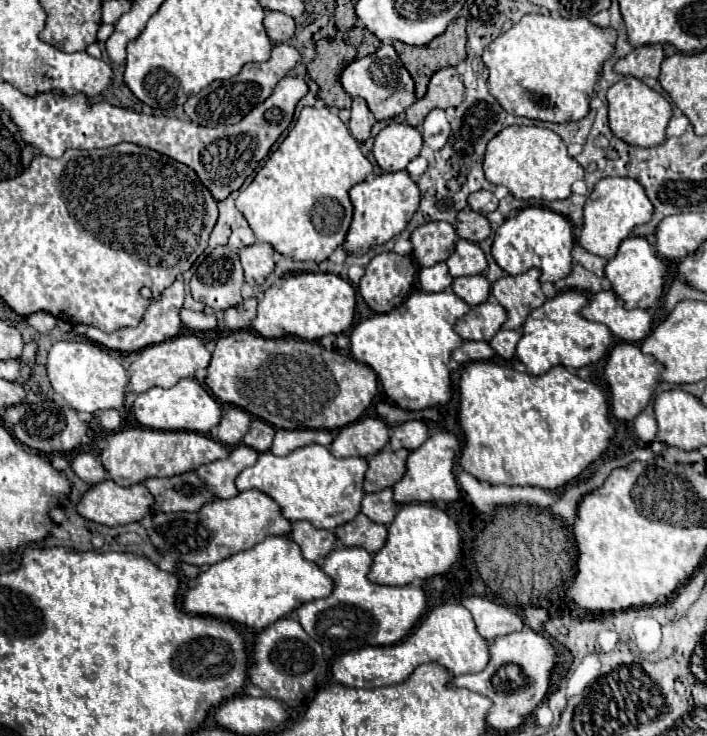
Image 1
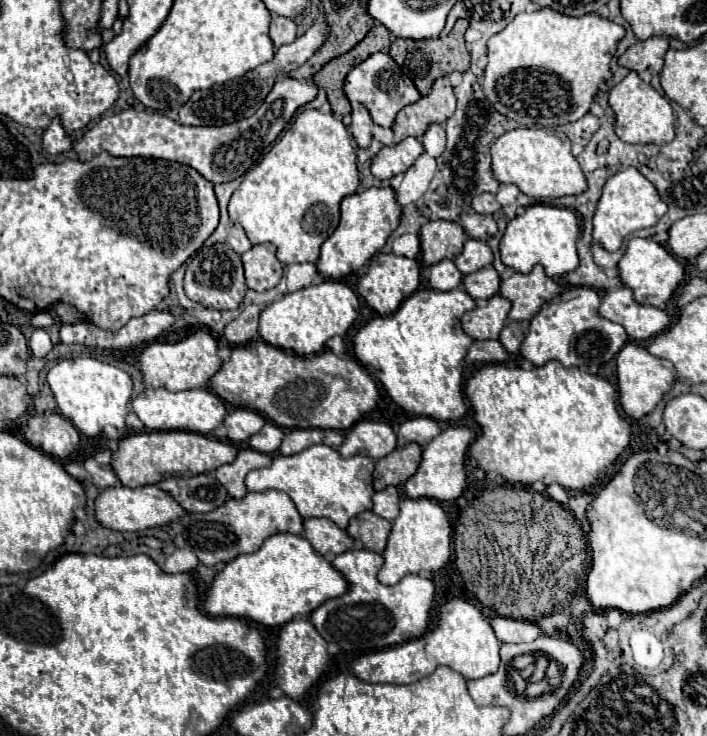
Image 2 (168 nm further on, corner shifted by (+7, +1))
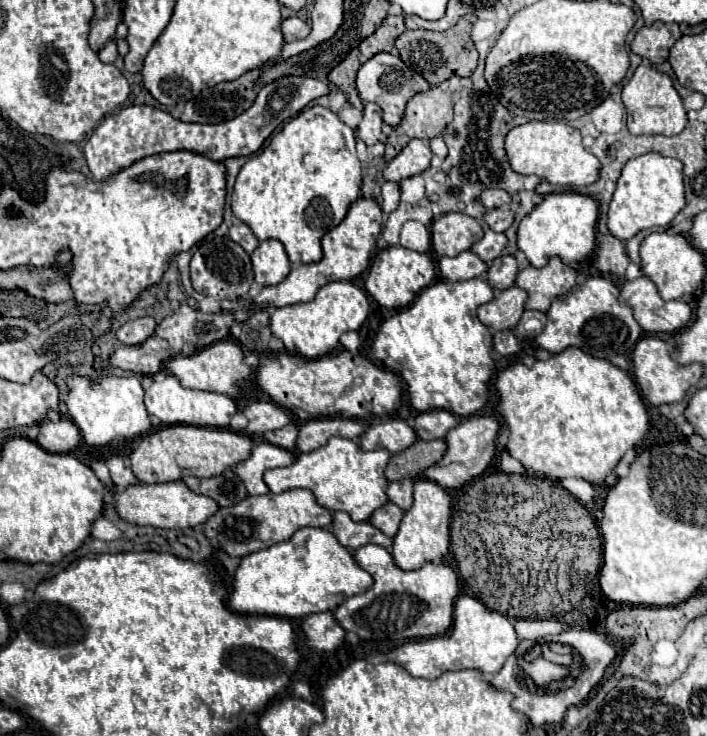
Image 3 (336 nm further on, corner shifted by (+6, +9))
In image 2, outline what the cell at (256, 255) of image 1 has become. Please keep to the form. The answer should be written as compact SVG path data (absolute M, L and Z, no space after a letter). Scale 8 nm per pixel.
M270 243L254 245L250 251L242 253L244 263L244 275L248 289L254 291L266 291L274 285L278 285L282 277L282 263L276 259L276 247Z

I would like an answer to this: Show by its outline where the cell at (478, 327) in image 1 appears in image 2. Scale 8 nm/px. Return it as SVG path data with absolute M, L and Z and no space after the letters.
M494 295L476 309L464 313L460 325L464 333L470 335L472 339L498 339L508 311L510 311L510 301L500 295Z

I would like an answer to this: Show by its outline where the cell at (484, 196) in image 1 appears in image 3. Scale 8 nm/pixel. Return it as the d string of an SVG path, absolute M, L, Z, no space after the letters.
M485 189L481 193L481 203L487 209L497 209L497 207L507 207L511 203L511 197L503 189Z

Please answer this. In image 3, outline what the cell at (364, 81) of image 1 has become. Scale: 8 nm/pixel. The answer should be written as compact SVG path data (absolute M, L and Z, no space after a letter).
M389 53L375 55L365 65L361 65L361 69L357 73L357 91L359 91L361 99L377 103L383 109L383 121L391 127L399 125L399 121L403 119L407 101L415 93L421 93L421 91L427 91L427 89L431 89L431 85L419 73L415 73L399 57L393 57Z

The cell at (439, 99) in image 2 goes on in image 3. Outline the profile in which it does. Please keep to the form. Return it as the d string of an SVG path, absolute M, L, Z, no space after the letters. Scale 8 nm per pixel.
M439 85L439 87L431 87L425 93L417 93L415 97L409 99L403 121L393 129L393 133L385 141L385 161L391 161L393 157L397 157L399 149L403 149L403 145L407 145L407 141L411 141L411 139L429 141L429 139L441 135L445 131L445 127L451 123L451 117L453 117L453 95L447 87Z

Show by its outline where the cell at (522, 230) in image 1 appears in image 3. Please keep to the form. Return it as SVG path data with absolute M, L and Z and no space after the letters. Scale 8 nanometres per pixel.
M551 193L545 195L543 203L539 203L519 225L517 231L517 247L527 255L527 259L531 261L533 267L543 267L547 265L547 261L551 257L561 257L563 263L567 265L575 265L581 263L583 259L587 259L593 249L595 249L595 227L597 227L597 217L599 217L599 207L597 201L589 195L581 195L581 193Z

